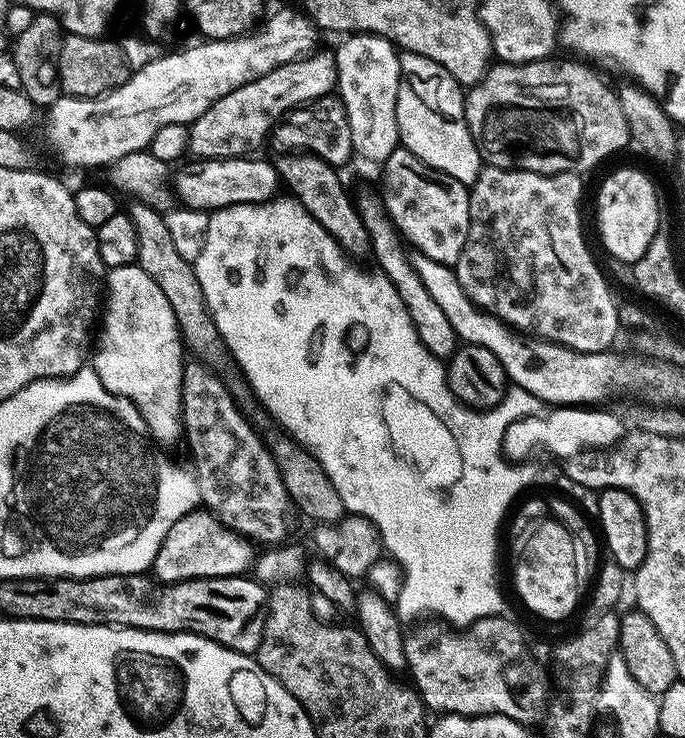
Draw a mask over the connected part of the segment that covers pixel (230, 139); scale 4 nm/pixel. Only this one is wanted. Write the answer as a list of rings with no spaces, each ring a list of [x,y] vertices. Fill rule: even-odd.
[[[316,50],[304,59],[278,66],[256,81],[231,90],[220,97],[188,129],[188,152],[197,161],[233,160],[235,156],[255,153],[260,143],[269,139],[276,121],[293,108],[329,95],[337,87],[336,58],[331,51]]]

